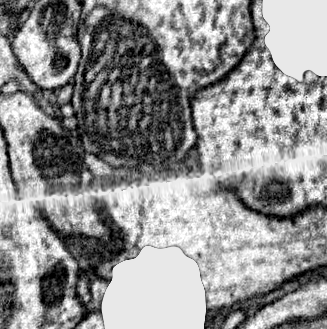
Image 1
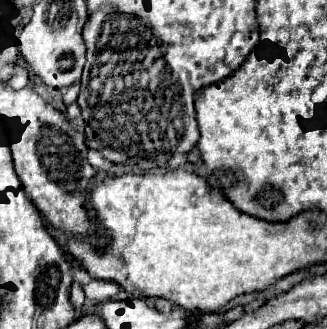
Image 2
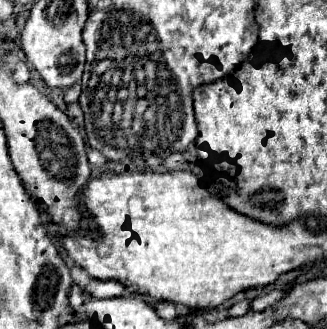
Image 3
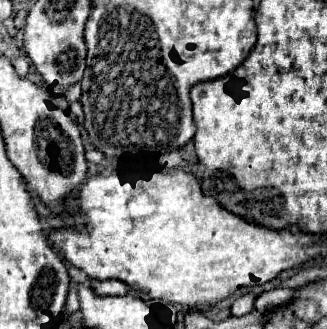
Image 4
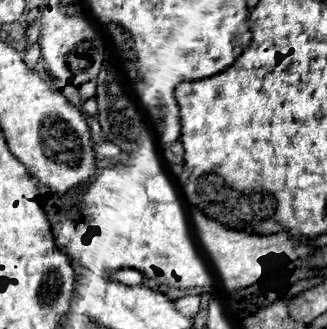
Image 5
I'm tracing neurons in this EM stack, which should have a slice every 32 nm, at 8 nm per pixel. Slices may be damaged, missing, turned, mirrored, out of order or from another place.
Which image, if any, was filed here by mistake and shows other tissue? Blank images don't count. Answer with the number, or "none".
none

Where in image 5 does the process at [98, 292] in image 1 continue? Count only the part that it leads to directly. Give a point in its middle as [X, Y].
[128, 277]

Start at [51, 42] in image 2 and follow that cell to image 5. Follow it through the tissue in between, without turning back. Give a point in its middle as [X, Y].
[74, 31]

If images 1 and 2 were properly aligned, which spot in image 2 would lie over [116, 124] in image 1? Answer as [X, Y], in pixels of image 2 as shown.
[121, 123]

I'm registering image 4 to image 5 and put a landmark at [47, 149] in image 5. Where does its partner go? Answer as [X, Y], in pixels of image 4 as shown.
[39, 149]

